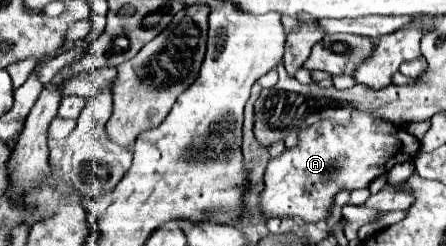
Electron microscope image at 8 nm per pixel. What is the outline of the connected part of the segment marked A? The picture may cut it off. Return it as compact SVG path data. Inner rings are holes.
M352 111L350 123L330 123L318 121L308 129L298 133L298 143L292 149L284 149L282 155L272 157L264 175L266 187L260 197L260 211L266 217L302 217L308 223L326 221L334 205L336 195L346 189L366 189L376 177L388 173L396 163L408 163L418 155L420 141L406 131L406 127L396 127L386 119L376 119L376 115L366 115L362 111Z

